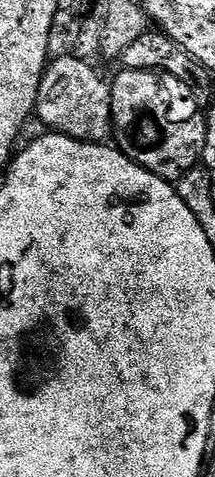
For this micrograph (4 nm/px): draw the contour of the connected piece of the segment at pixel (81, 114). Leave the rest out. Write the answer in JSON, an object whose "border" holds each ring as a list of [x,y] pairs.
{"border":[[[76,55],[59,58],[46,67],[39,86],[35,116],[49,127],[46,129],[50,133],[84,140],[86,144],[104,145],[113,134],[110,81],[104,80],[87,61],[77,59]]]}

